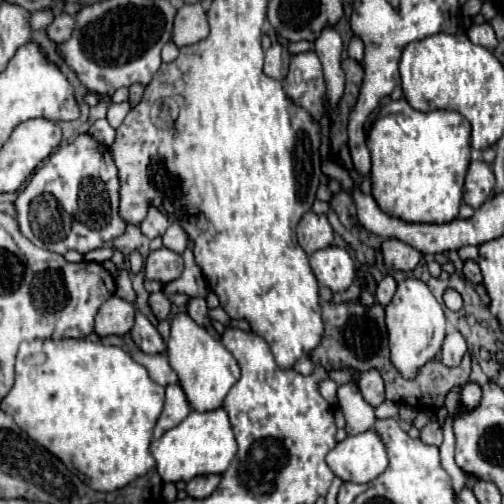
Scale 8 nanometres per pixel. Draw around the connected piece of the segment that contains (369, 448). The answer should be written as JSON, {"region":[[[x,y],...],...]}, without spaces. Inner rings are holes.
{"region":[[[370,429],[360,435],[348,435],[326,455],[326,463],[342,481],[370,483],[386,471],[388,451],[380,433]]]}

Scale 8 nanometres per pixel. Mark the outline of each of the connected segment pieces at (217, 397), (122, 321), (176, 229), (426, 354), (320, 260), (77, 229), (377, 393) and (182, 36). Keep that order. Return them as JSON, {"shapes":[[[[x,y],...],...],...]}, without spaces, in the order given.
{"shapes":[[[[180,313],[172,319],[172,331],[166,345],[170,365],[180,379],[180,387],[186,393],[190,407],[194,411],[214,411],[216,407],[222,407],[224,395],[228,395],[240,379],[240,367],[232,353],[204,327],[196,325],[188,313]]],[[[112,295],[98,311],[94,333],[98,337],[126,335],[134,323],[134,307],[120,297]]],[[[172,223],[168,227],[168,231],[162,235],[162,241],[164,241],[164,247],[168,247],[170,251],[176,251],[178,255],[182,255],[186,251],[186,245],[188,245],[188,237],[186,237],[184,229],[176,223]]],[[[408,278],[406,281],[398,282],[396,295],[386,305],[386,329],[388,329],[394,367],[404,377],[414,377],[416,371],[424,363],[434,359],[442,349],[444,337],[446,337],[444,309],[424,281]]],[[[326,247],[310,257],[310,267],[320,285],[330,291],[344,291],[356,279],[356,269],[350,253],[342,247]]],[[[82,133],[82,135],[78,135],[72,143],[68,143],[68,145],[64,145],[64,147],[56,149],[56,151],[34,171],[32,179],[26,183],[26,187],[20,191],[18,199],[14,201],[16,223],[18,223],[18,227],[20,227],[20,233],[22,233],[24,237],[28,237],[36,247],[42,247],[42,249],[48,249],[48,251],[54,251],[54,253],[60,253],[60,255],[64,255],[64,253],[68,253],[68,251],[72,251],[72,249],[84,255],[84,253],[88,253],[88,251],[92,251],[92,249],[98,249],[98,247],[102,247],[104,243],[108,243],[108,241],[112,241],[112,239],[116,239],[116,237],[120,237],[120,235],[124,235],[124,231],[126,231],[126,221],[120,217],[118,207],[120,207],[120,177],[118,177],[118,167],[116,167],[112,155],[110,155],[110,149],[108,149],[106,145],[102,145],[100,141],[96,141],[96,139],[94,139],[92,135],[88,135],[88,133]]],[[[376,369],[364,371],[360,375],[358,387],[362,391],[362,397],[366,403],[370,403],[372,407],[378,407],[384,401],[384,381],[380,377],[380,373]]],[[[194,3],[180,7],[174,19],[174,33],[172,33],[172,41],[176,43],[176,47],[182,49],[186,45],[198,43],[206,35],[208,35],[208,21],[202,5]]]]}

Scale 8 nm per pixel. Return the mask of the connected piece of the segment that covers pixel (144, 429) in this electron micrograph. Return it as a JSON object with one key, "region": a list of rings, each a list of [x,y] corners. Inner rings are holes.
{"region":[[[38,339],[22,343],[16,357],[16,383],[2,399],[2,409],[14,417],[20,429],[96,491],[116,491],[136,477],[146,475],[156,465],[150,453],[150,441],[162,405],[164,387],[154,383],[140,363],[120,347],[106,347],[90,339]]]}

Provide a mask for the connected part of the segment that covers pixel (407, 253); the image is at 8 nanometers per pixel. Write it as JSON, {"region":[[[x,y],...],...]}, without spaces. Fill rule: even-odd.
{"region":[[[386,239],[382,243],[382,257],[384,257],[384,265],[388,269],[412,271],[412,269],[416,269],[422,253],[398,239]],[[390,243],[396,243],[396,245],[390,245]]]}

